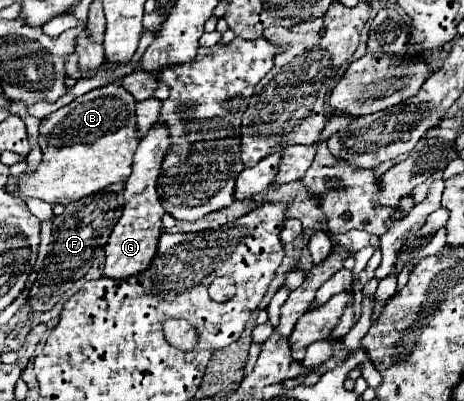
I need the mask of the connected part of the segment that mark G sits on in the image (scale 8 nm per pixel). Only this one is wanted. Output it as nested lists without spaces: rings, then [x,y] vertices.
[[[156,122],[138,144],[138,150],[134,154],[132,174],[124,184],[124,210],[108,238],[108,244],[104,246],[106,252],[104,276],[108,278],[120,280],[120,278],[134,276],[146,270],[154,256],[154,250],[158,246],[158,236],[162,232],[160,218],[164,214],[162,204],[158,202],[156,182],[158,182],[158,170],[162,168],[162,154],[166,150],[170,150],[170,130],[166,130],[162,122]]]

